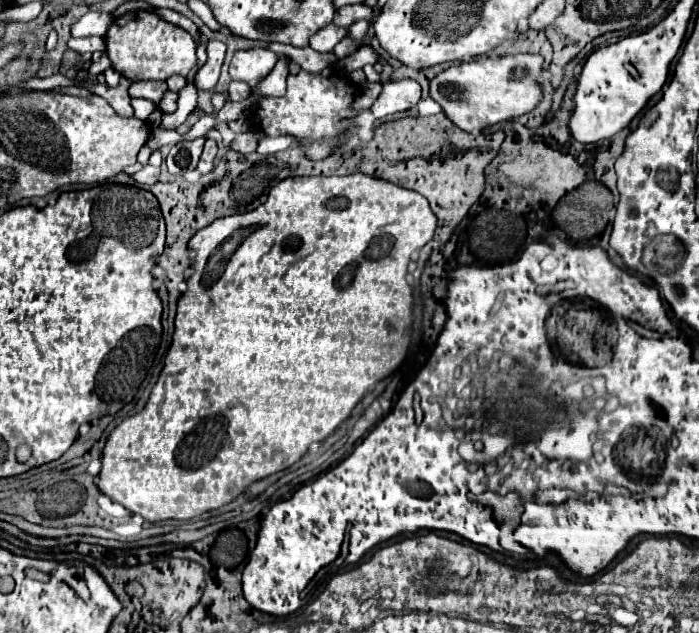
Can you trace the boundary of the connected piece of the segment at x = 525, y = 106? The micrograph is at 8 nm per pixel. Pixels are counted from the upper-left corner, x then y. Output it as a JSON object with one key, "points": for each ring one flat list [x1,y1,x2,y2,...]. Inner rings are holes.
{"points":[[517,54,501,58,481,58,473,62,453,64,431,80,431,98,437,100,459,128,479,134,485,128,529,114,543,100,539,76,543,72,543,56]]}

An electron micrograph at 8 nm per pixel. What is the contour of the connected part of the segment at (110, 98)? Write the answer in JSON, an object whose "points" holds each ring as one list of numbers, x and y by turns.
{"points":[[121,78,121,84,117,88,111,88,107,84,97,84,97,86,87,86,91,92,95,92,97,96,105,98,109,102,109,106,123,118,131,118,133,116,133,106,131,106,131,96,127,94,129,82,125,78]]}

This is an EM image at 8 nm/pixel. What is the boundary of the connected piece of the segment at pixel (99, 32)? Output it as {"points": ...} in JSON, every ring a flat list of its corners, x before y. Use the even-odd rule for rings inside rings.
{"points":[[89,10,89,12,71,28,71,34,73,34,73,38,83,38,83,36,105,36,105,32,109,30,111,22,113,22,113,18,111,18,109,14]]}

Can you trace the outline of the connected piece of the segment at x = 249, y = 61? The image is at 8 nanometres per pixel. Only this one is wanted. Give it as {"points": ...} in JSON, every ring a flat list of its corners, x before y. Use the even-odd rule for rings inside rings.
{"points":[[251,48,251,50,241,50,233,56,231,66,229,66,229,76,231,80,241,80,247,82,249,86,255,86,267,74,275,68,277,64,277,54,273,54,267,48]]}

